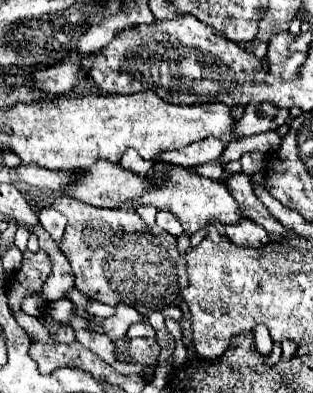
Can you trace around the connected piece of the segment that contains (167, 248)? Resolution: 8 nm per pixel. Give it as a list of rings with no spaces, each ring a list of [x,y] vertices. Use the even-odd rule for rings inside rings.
[[[67,194],[55,198],[53,208],[67,218],[59,250],[71,262],[75,286],[85,296],[109,306],[125,302],[141,314],[149,314],[171,306],[175,296],[187,286],[185,258],[177,250],[175,236],[157,226],[147,226],[135,210],[87,206]]]

